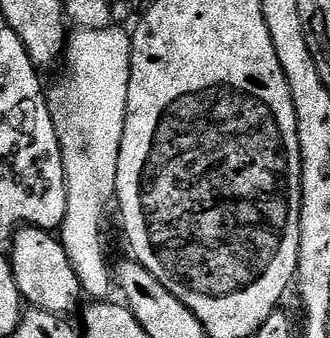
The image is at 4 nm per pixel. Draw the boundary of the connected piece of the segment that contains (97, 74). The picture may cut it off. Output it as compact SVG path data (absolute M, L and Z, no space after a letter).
M115 24L104 30L76 29L65 42L71 82L61 83L49 94L67 177L67 211L57 237L77 272L80 291L91 300L110 299L111 286L113 290L113 266L107 263L103 247L103 213L115 198L117 160L127 119L131 34L123 30Z

